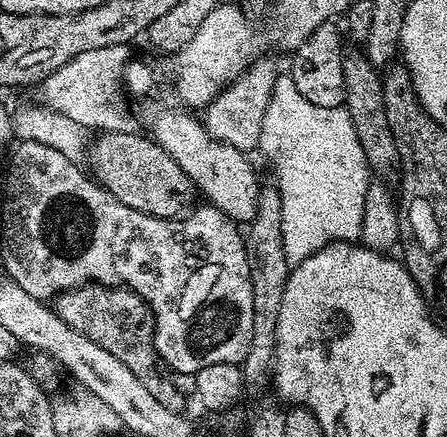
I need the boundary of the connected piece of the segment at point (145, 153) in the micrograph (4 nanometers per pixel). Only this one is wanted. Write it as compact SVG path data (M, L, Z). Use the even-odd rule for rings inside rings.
M125 130L100 133L96 137L99 139L96 142L94 139L89 146L90 173L121 204L137 212L154 218L180 217L192 205L191 197L196 197L194 184L181 172L177 160L170 158L148 135L146 138L135 133Z

